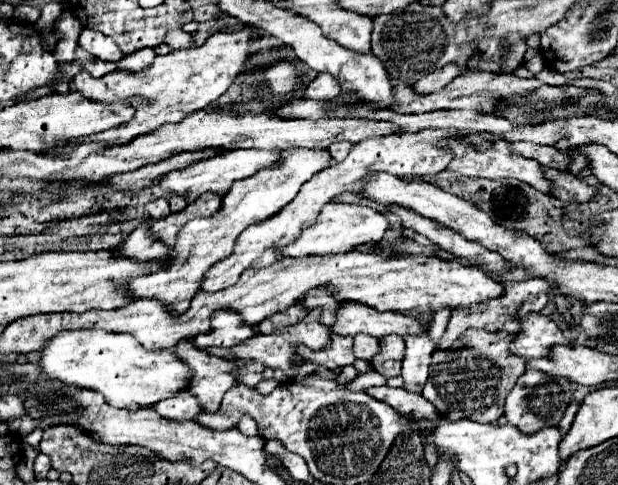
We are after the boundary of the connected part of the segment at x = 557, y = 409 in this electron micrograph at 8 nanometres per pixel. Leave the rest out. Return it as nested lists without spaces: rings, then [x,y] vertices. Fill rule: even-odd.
[[[528,369],[516,381],[514,389],[508,393],[506,405],[504,405],[504,415],[520,431],[534,433],[546,425],[558,425],[570,401],[572,401],[570,381],[560,377],[560,383],[558,383],[558,377],[550,377],[548,373],[538,373],[536,369]]]

